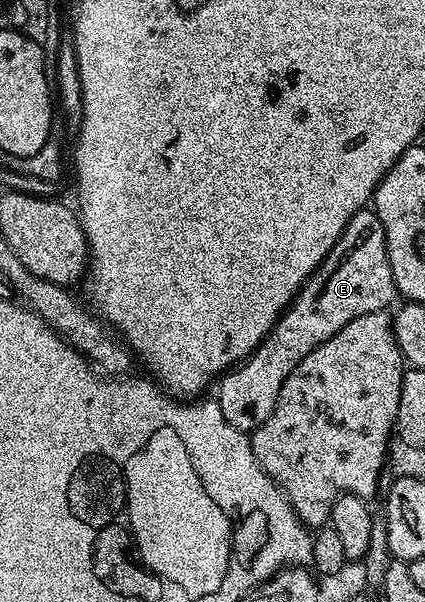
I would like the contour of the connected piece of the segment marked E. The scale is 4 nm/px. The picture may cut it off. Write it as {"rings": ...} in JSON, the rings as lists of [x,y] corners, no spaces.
{"rings":[[[369,207],[361,208],[350,219],[322,265],[307,278],[306,285],[260,342],[258,349],[217,381],[216,399],[224,418],[228,418],[236,430],[253,433],[265,422],[268,414],[272,414],[288,374],[292,374],[292,370],[296,370],[296,366],[300,366],[300,362],[304,362],[316,346],[328,342],[332,334],[344,330],[352,318],[389,309],[393,300],[396,300],[396,289],[392,266],[388,262],[384,226]]]}

